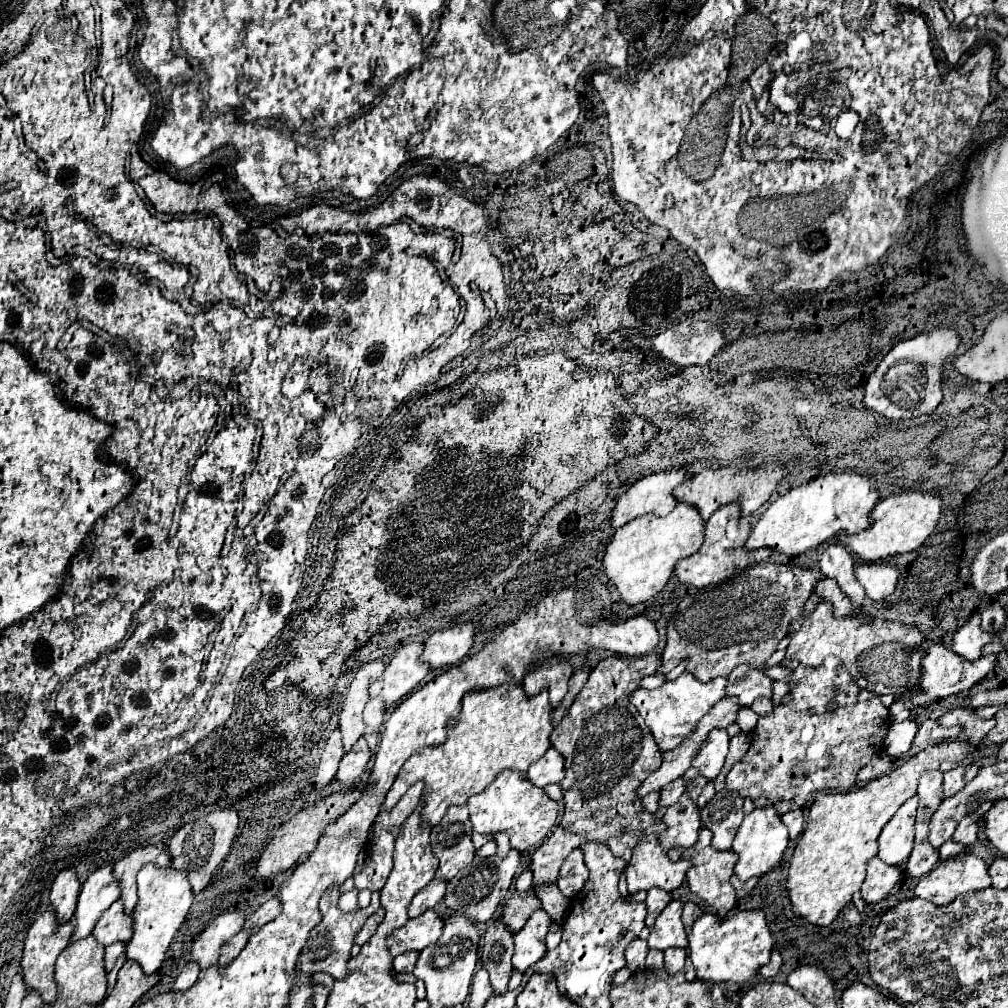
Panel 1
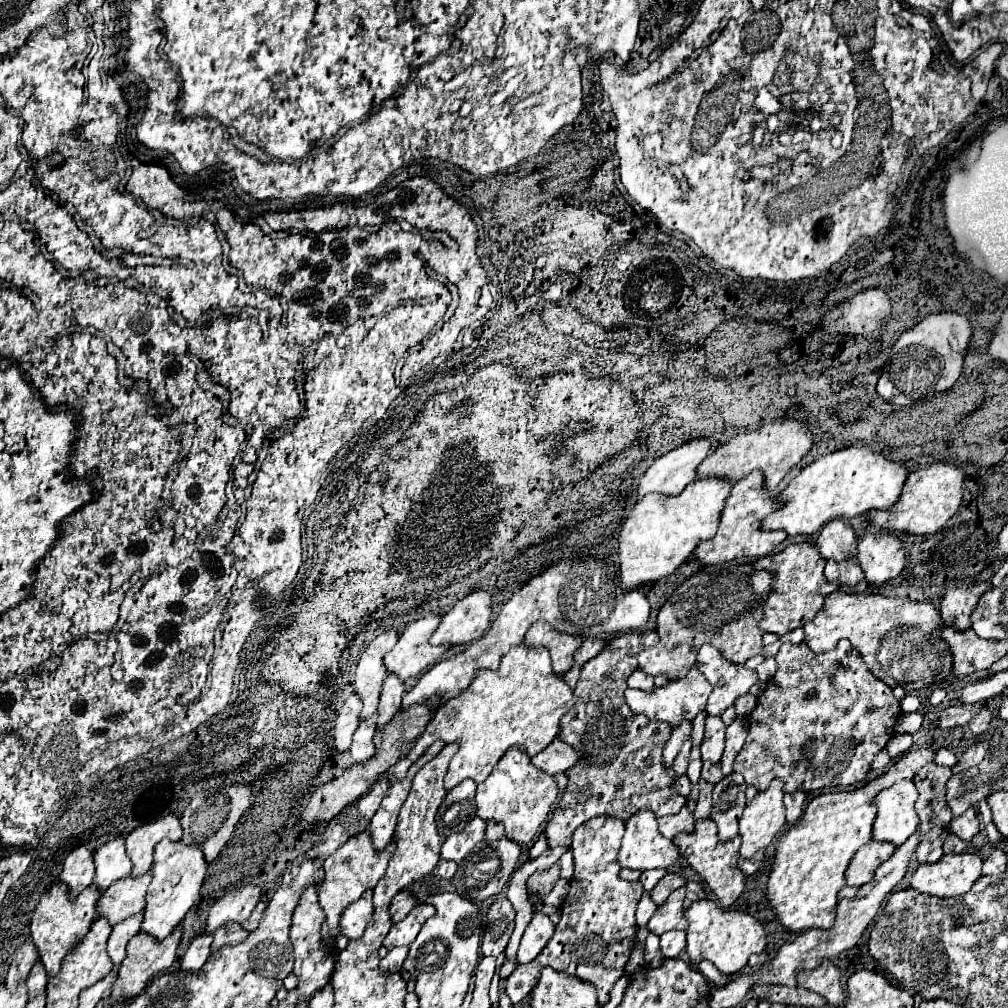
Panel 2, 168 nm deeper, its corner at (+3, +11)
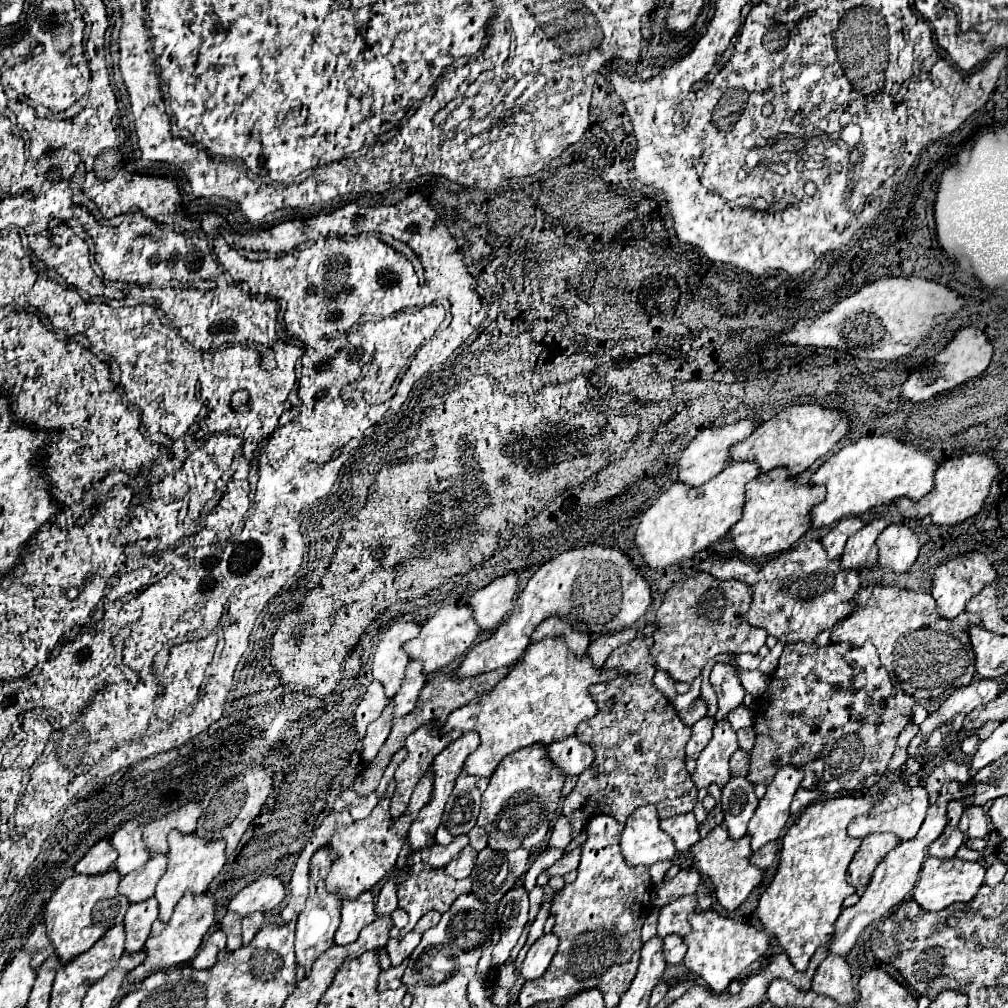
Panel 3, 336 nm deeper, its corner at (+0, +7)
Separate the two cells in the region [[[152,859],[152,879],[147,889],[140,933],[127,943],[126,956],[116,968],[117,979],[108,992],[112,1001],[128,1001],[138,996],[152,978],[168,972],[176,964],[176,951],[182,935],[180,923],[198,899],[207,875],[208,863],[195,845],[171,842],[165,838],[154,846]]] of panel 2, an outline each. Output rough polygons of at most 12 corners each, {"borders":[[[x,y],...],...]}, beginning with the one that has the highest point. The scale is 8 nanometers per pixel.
{"borders":[[[154,846],[140,932],[162,941],[198,899],[197,846]],[[180,925],[162,941],[137,933],[109,990],[130,1000],[176,964]]]}

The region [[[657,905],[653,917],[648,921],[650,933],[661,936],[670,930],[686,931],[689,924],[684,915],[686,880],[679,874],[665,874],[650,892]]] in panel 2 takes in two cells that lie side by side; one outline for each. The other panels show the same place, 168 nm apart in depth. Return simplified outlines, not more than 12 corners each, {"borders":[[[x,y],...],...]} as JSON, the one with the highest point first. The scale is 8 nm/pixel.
{"borders":[[[667,873],[651,890],[659,906],[674,890],[686,887],[679,874]],[[686,887],[674,890],[657,906],[646,925],[661,936],[687,930],[684,915]]]}

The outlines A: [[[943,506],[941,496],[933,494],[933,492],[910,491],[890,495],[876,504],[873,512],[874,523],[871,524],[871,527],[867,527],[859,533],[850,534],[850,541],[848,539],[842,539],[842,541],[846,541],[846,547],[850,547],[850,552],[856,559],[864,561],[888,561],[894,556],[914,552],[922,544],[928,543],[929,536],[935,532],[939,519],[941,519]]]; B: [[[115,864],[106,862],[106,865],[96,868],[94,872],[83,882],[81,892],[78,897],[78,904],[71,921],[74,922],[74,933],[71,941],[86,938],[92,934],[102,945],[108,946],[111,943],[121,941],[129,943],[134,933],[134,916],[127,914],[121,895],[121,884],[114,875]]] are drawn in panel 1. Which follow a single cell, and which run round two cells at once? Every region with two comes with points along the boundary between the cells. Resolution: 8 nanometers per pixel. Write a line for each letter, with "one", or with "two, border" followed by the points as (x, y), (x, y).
A: one
B: two, border (119, 899), (113, 902), (98, 917), (93, 924), (91, 933)

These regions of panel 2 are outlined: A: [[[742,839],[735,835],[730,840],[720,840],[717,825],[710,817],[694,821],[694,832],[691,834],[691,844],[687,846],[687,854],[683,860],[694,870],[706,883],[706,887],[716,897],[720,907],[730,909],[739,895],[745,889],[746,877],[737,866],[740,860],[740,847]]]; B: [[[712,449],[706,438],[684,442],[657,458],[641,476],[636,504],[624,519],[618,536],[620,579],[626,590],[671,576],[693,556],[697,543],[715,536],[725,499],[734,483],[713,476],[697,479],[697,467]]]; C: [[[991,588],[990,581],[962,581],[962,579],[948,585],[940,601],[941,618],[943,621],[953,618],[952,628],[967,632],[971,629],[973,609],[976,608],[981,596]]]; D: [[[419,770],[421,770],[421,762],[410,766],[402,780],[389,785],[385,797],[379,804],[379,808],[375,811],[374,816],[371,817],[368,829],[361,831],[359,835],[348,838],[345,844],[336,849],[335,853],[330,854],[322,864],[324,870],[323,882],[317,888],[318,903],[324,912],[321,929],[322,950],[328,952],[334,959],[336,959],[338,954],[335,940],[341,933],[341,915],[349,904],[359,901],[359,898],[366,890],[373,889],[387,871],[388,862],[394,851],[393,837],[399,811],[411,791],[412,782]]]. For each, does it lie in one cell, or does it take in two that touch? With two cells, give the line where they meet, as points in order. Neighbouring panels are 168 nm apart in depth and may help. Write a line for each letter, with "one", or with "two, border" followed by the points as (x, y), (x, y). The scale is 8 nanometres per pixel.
A: one
B: two, border (697, 479), (691, 481), (674, 495), (655, 492), (647, 493), (636, 501)
C: one
D: two, border (368, 828), (370, 842), (375, 851), (381, 852), (392, 842)

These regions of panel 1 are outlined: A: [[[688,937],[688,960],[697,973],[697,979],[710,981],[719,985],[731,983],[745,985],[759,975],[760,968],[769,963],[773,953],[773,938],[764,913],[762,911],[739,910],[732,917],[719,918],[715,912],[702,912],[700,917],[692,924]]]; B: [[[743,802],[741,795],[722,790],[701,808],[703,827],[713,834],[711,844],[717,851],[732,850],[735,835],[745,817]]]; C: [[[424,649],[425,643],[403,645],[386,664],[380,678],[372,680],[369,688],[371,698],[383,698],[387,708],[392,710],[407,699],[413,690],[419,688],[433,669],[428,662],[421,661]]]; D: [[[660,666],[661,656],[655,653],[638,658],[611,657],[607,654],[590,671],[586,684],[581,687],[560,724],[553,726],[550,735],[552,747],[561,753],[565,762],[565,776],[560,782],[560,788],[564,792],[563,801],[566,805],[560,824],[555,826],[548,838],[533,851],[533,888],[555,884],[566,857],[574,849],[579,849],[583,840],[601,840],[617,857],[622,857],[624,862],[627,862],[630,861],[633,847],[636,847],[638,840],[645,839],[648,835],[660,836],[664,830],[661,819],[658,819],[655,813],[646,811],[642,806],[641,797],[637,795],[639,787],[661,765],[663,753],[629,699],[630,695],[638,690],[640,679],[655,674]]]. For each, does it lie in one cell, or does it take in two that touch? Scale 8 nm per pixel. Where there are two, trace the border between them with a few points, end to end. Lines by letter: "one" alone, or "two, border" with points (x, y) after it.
A: one
B: one
C: one
D: one

